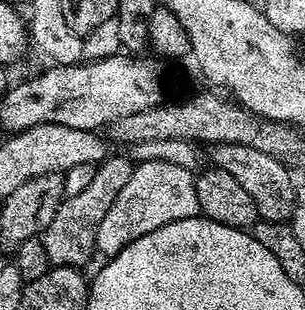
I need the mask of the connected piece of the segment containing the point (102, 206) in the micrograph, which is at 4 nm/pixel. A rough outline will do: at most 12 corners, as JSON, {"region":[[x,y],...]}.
{"region":[[110,155],[43,234],[50,266],[85,267],[134,162]]}

